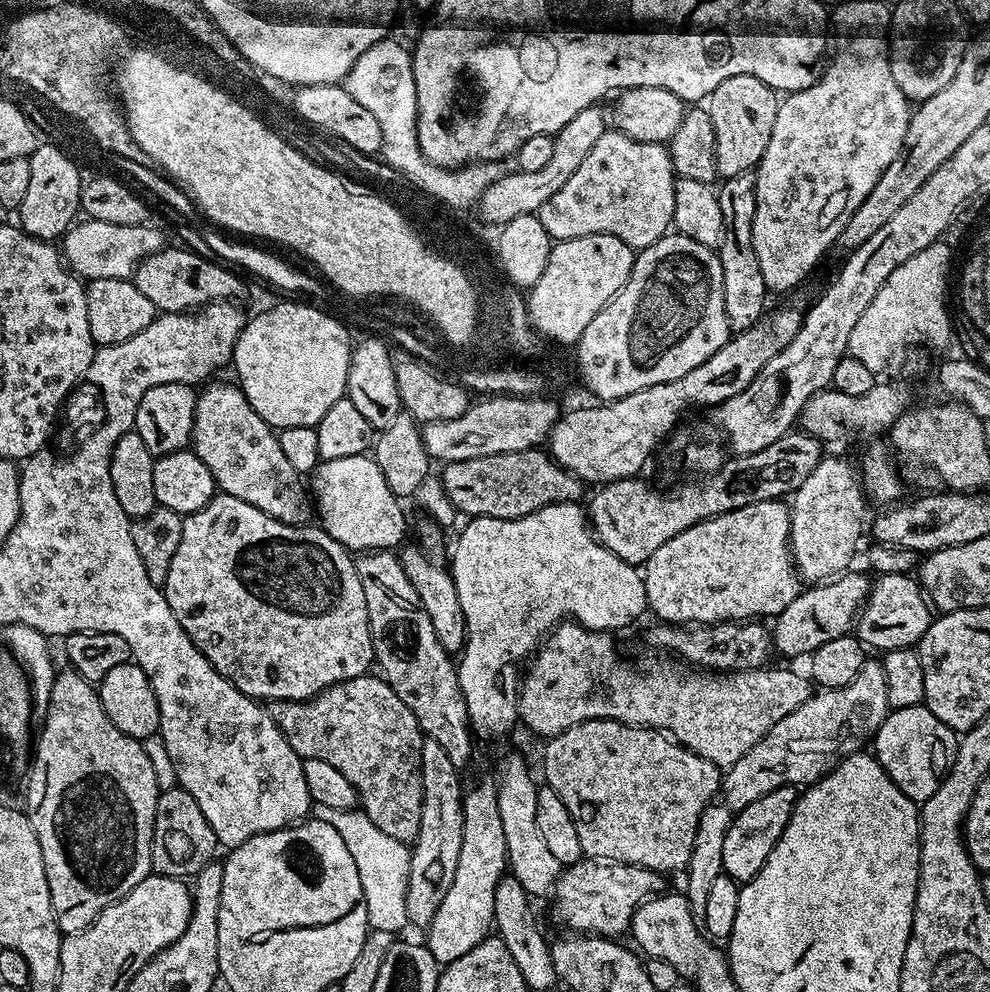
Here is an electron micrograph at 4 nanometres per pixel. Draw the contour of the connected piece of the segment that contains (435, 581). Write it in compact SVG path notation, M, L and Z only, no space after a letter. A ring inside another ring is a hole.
M428 518L422 519L420 529L416 532L416 540L420 544L409 543L399 553L401 566L405 568L406 576L410 578L417 590L418 598L430 614L430 623L434 626L434 634L438 642L449 654L459 654L464 651L464 639L468 637L466 618L462 614L462 602L458 602L458 591L455 589L454 578L446 563L446 550L444 554L444 536L441 526ZM409 547L409 548L408 548ZM408 548L408 549L407 549Z

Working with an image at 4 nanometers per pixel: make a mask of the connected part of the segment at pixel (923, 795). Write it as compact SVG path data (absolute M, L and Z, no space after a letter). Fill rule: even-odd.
M923 704L894 708L889 711L888 717L876 731L874 737L874 755L886 770L886 774L906 794L906 798L923 802L938 790L938 786L948 776L952 763L956 757L957 733L946 727Z

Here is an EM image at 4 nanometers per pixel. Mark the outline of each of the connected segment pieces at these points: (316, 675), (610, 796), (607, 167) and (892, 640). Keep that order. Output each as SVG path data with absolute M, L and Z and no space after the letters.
M217 494L210 502L206 502L206 506L202 506L202 510L184 517L182 542L178 542L178 550L174 550L170 574L166 574L166 582L162 585L166 602L170 610L174 610L174 618L178 618L182 630L186 630L194 646L198 646L198 650L212 663L214 670L218 670L218 674L225 676L239 692L257 702L309 700L311 696L318 695L338 682L365 675L374 664L370 622L366 614L366 594L363 593L362 582L356 573L356 561L349 550L335 541L322 527L312 527L308 524L278 522L278 518L258 510L258 506L250 506L250 502L242 502L242 498Z
M587 720L562 734L551 737L544 748L544 780L543 783L562 798L566 810L570 810L570 818L574 818L574 826L578 830L578 839L582 842L584 856L589 860L602 860L614 864L637 864L661 874L687 869L688 859L694 850L694 834L698 834L698 818L702 818L702 810L720 785L721 769L714 762L694 754L689 748L677 744L671 736L655 729L634 724L619 724L617 720Z
M609 130L594 142L594 150L586 154L586 159L574 175L540 207L538 213L542 226L546 226L553 241L582 238L590 234L610 234L626 242L634 250L648 248L654 242L661 240L673 227L674 190L678 177L676 169L672 166L672 155L663 144L638 142L618 130Z
M886 574L877 581L877 584L875 581L871 585L868 598L854 625L855 635L869 649L880 648L881 653L919 645L934 619L933 609L923 588L911 575Z

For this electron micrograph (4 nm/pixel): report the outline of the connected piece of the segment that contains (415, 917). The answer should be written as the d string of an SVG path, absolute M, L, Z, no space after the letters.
M425 739L422 746L422 822L418 822L418 834L410 845L410 874L406 886L406 914L409 925L417 924L420 930L438 914L446 890L454 882L454 870L458 870L458 854L462 854L462 826L464 825L465 785L460 785L461 773L450 762L450 754L438 746L438 742Z

